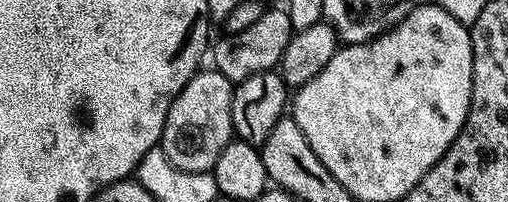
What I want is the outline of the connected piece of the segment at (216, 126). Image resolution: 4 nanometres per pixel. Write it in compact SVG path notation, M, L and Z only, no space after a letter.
M213 67L203 68L191 77L190 82L176 95L166 116L160 148L177 169L189 173L205 173L213 170L220 151L232 139L232 83Z

